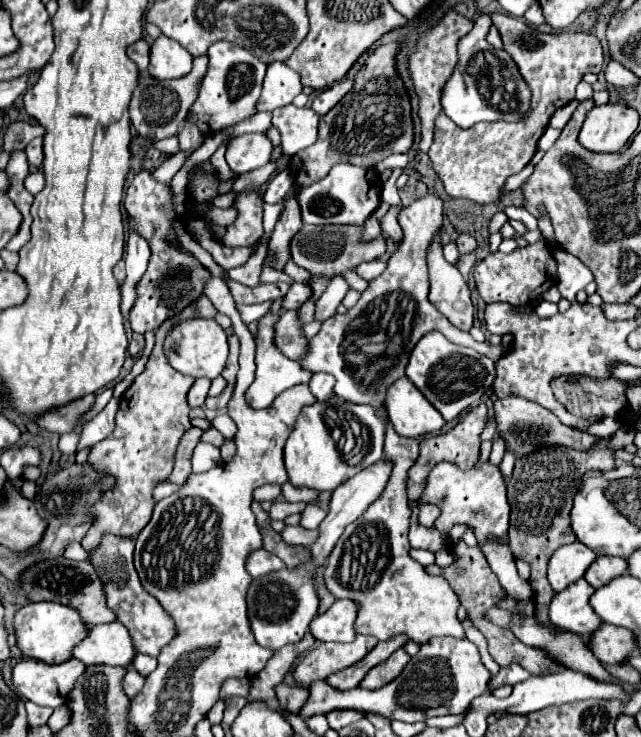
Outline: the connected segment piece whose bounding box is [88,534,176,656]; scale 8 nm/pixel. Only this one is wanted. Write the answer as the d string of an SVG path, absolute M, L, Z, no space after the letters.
M108 534L108 538L100 542L100 550L88 552L90 554L88 560L100 574L100 582L104 582L106 606L116 614L116 620L120 620L128 628L136 650L150 656L158 656L158 652L174 638L176 630L172 618L168 618L160 602L142 588L136 568L132 564L132 552L134 552L134 538L112 538L112 534Z

